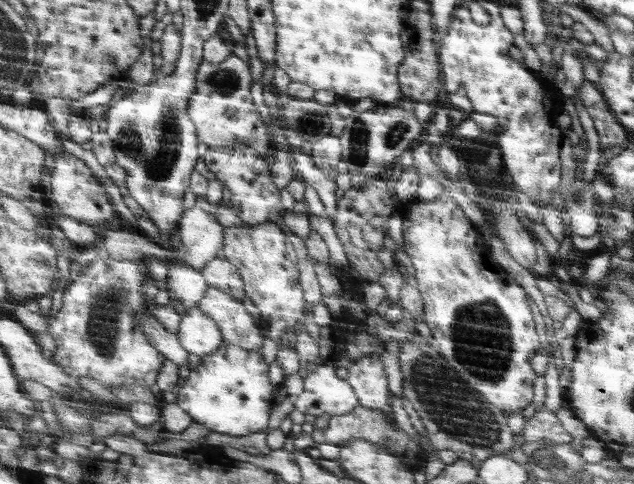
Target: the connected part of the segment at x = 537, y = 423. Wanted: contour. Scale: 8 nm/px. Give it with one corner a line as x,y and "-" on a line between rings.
545,407
536,409
534,415
526,422
526,440
548,442
551,444
568,444
572,437
562,427
562,423
552,410

